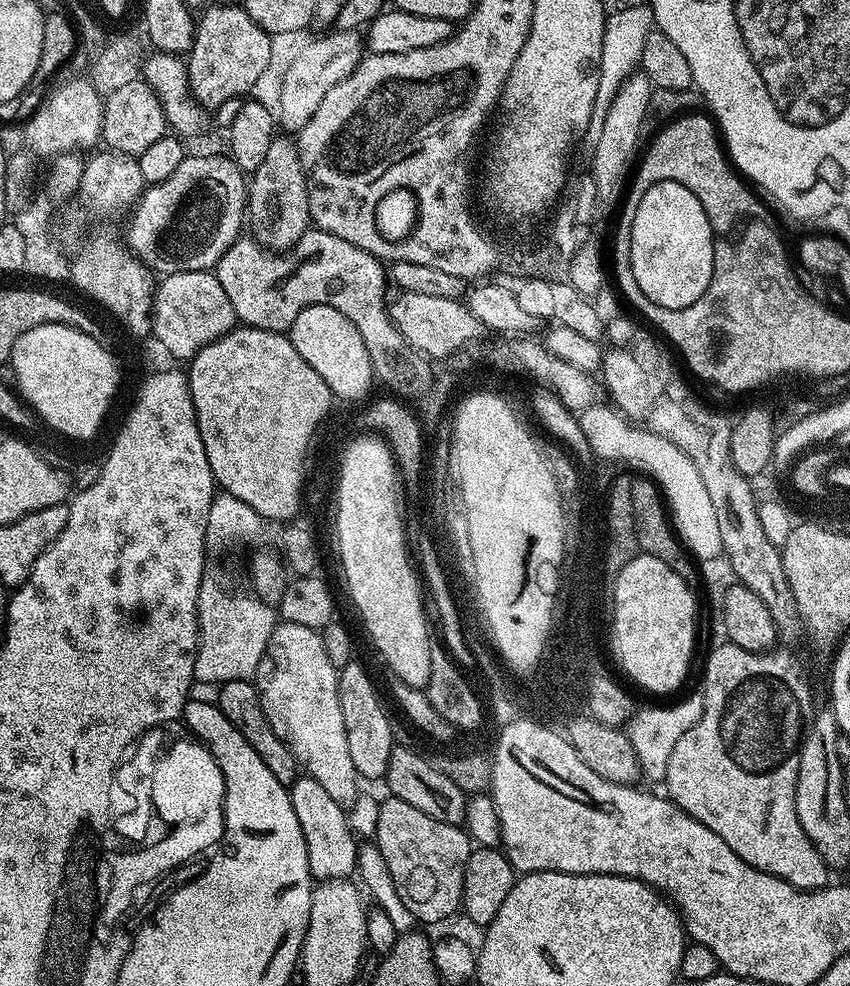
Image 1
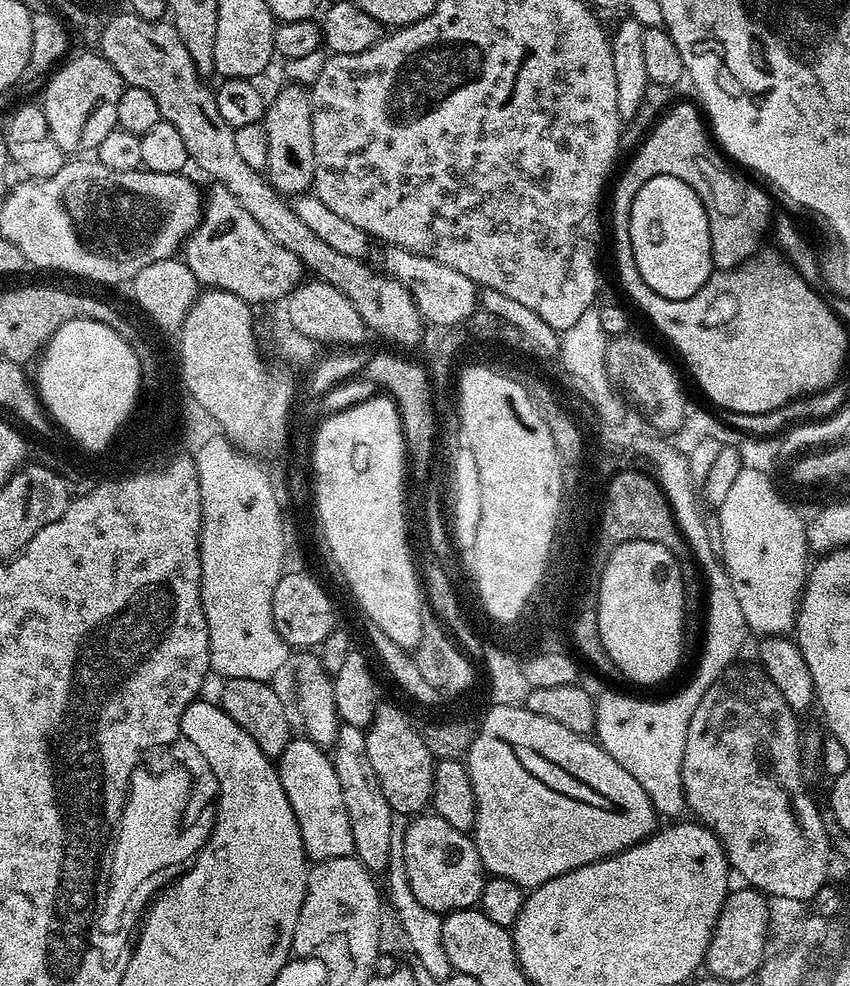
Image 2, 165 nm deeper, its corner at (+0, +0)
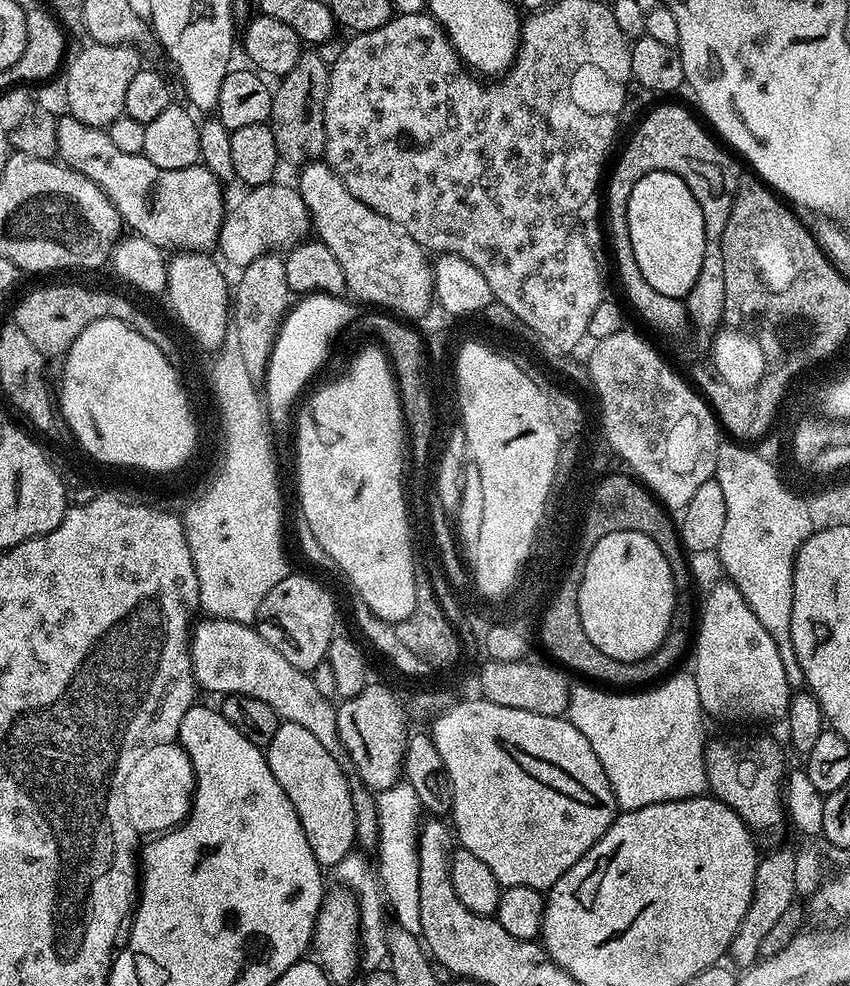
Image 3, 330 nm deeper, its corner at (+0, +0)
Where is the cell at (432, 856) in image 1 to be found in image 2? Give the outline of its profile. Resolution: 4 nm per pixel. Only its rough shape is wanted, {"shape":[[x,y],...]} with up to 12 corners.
{"shape":[[440,816],[407,821],[410,890],[447,914],[479,905],[475,839]]}

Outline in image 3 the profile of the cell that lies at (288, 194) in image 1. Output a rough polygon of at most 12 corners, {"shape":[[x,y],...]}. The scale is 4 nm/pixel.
{"shape":[[301,51],[270,123],[281,161],[323,157],[329,61]]}

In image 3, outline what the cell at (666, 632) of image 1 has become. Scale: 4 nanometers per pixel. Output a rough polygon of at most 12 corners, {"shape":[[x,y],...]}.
{"shape":[[646,534],[586,558],[580,625],[629,664],[660,648],[678,589]]}

